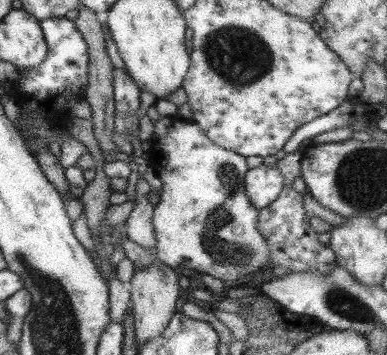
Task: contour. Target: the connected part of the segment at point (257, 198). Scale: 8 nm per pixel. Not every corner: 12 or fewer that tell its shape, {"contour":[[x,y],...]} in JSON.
{"contour":[[276,166],[247,170],[244,189],[249,202],[261,209],[283,188]]}

